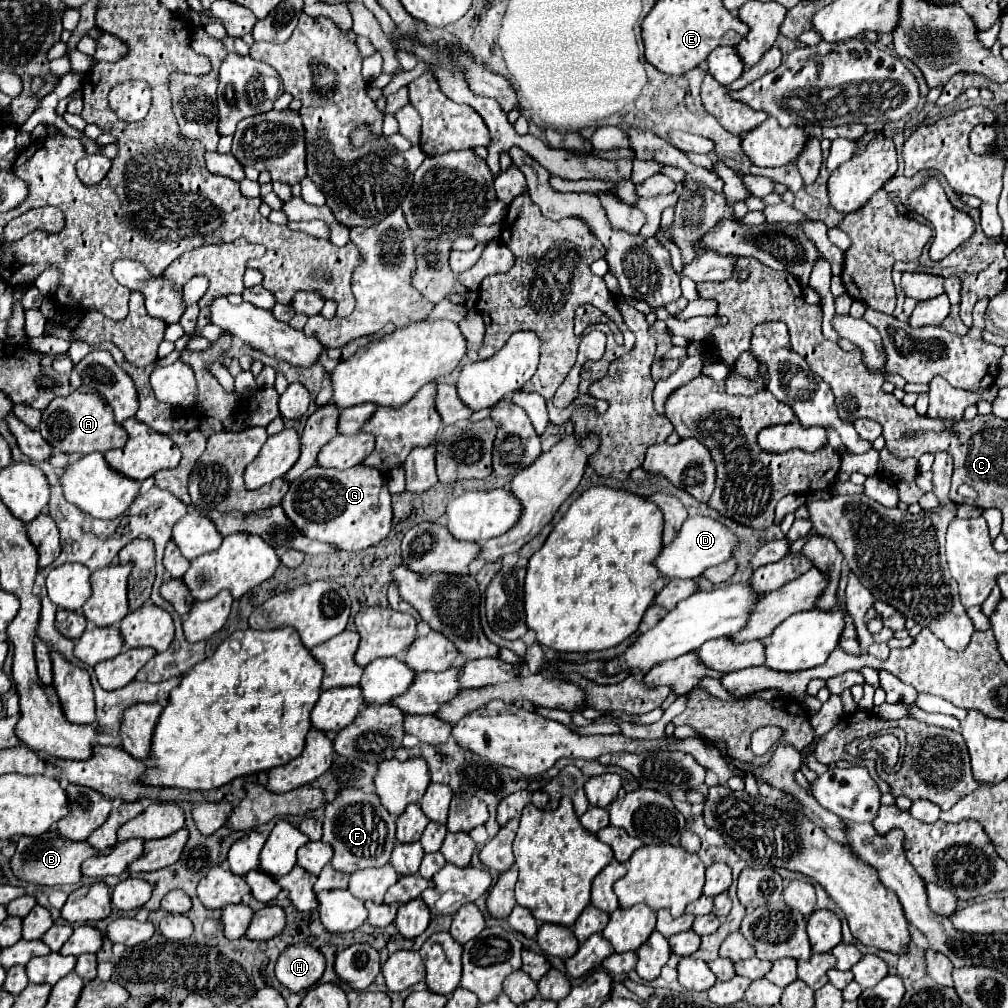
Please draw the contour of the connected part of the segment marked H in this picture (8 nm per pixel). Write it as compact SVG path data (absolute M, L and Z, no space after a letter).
M307 942L287 946L275 964L277 980L291 992L311 988L323 976L323 970L323 954Z

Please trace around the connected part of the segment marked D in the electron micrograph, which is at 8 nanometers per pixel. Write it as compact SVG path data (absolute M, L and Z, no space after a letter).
M689 516L687 522L683 522L679 534L673 538L671 544L663 546L659 556L655 558L655 566L663 576L679 578L679 576L699 576L705 568L717 566L725 562L725 558L731 558L737 546L737 538L731 534L731 530L723 524L719 524L713 518L705 516Z

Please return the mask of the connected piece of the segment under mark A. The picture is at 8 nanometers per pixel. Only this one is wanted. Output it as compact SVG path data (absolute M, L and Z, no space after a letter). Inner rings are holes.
M77 388L65 398L55 398L43 410L39 422L41 436L59 452L65 454L89 454L89 452L107 452L113 448L121 448L127 442L125 430L115 424L113 412L105 404L105 400L91 390Z

